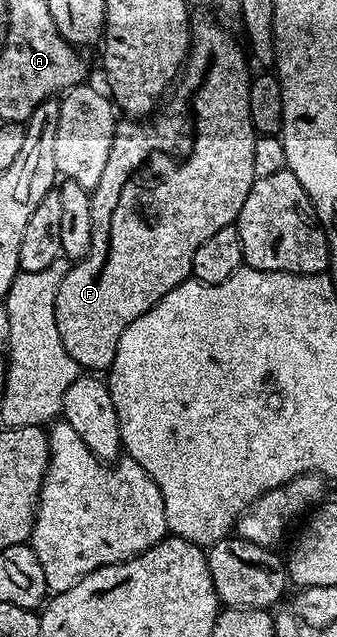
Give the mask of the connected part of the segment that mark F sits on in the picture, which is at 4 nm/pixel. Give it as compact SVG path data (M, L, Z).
M202 19L193 24L190 29L190 37L196 37L196 41L218 41L216 43L216 65L214 69L204 69L204 71L212 71L212 73L202 73L200 79L200 87L194 89L194 93L190 95L190 145L184 153L174 153L172 149L152 149L150 153L146 153L144 159L140 159L138 165L134 165L128 175L122 179L122 185L118 189L118 197L116 203L110 211L110 219L108 219L108 235L106 235L106 251L102 257L102 265L100 267L82 267L78 262L71 266L69 273L60 281L60 289L56 293L56 305L54 312L56 313L56 329L60 329L60 341L64 345L64 349L68 349L68 357L72 357L72 361L78 363L79 368L85 369L90 373L105 372L112 365L112 361L116 357L116 345L120 345L120 337L124 337L124 329L128 329L128 325L132 325L132 321L136 321L136 317L140 317L144 313L148 313L148 309L152 309L159 303L164 296L172 293L172 289L176 289L176 285L180 285L192 275L192 257L196 257L196 249L200 249L200 245L204 245L204 241L208 241L208 237L212 237L212 233L218 232L225 227L233 227L237 224L240 209L244 209L244 201L248 198L248 193L254 184L254 170L252 169L252 145L256 138L256 132L253 127L252 117L249 116L249 85L252 78L252 71L246 68L246 59L248 55L241 46L236 50L224 49L224 41L228 41L231 34L227 28L222 28L220 24L213 23L210 19Z

